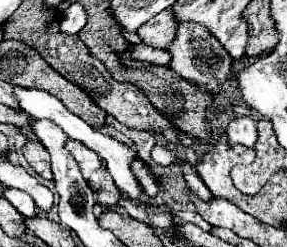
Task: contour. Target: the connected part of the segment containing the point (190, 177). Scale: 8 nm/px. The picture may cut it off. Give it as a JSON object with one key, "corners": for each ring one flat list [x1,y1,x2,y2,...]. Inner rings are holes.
{"corners":[[184,166,184,168,182,168,182,172,184,172,186,186,188,186,188,188,190,188,194,194,198,194,200,198,204,198,204,202,210,202,212,194,210,194,210,192,208,192,208,188,204,186,202,178,198,178,198,174,196,174,196,172,192,172,188,166]]}

